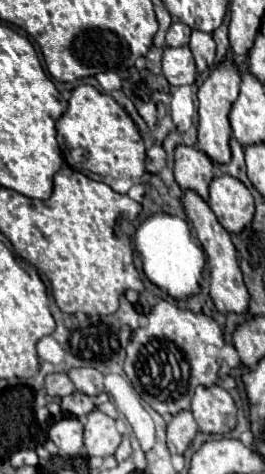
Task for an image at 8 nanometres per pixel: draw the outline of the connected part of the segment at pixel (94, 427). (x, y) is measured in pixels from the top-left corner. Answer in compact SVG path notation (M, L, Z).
M91 411L85 419L85 449L89 455L107 457L117 451L121 433L111 417L101 411Z

